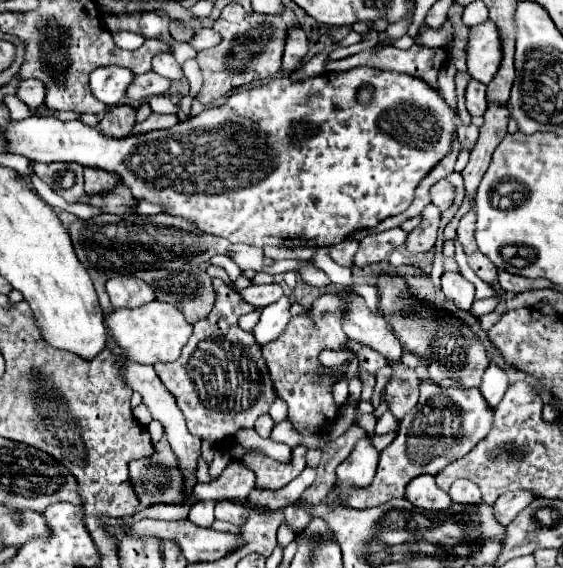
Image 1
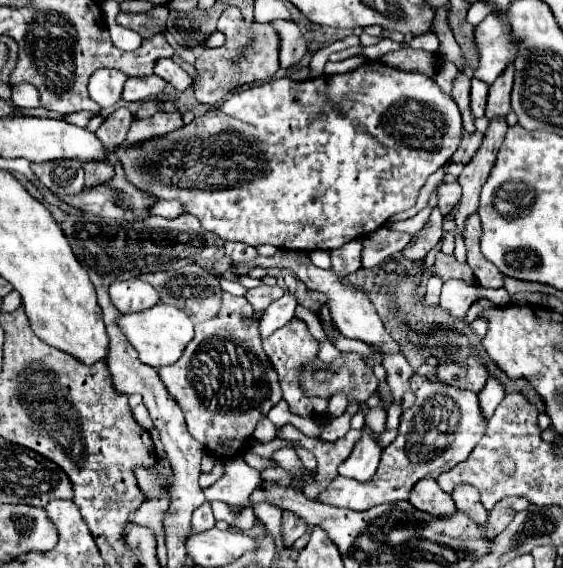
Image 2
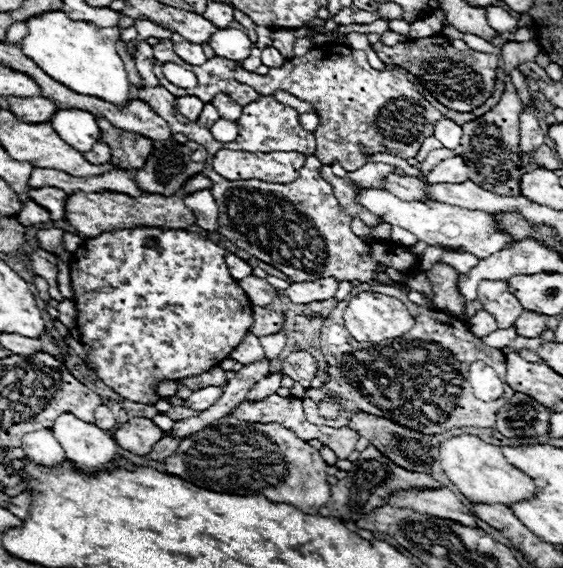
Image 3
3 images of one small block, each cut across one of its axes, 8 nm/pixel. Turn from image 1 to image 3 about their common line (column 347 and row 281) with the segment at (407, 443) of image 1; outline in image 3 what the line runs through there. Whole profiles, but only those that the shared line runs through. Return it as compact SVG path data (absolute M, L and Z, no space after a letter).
M482 280L478 286L478 300L484 310L494 316L498 328L510 328L524 310L518 298L510 294L506 280Z

